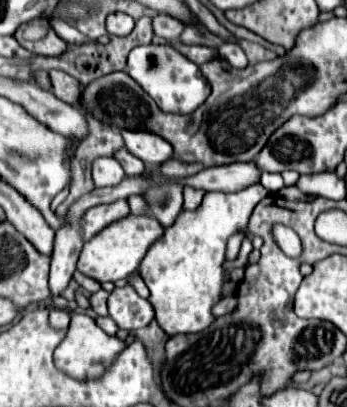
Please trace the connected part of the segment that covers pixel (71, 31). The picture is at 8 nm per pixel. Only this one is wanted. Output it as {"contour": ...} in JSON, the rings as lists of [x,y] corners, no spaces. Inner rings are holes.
{"contour":[[[49,18],[49,24],[51,24],[51,28],[55,30],[55,34],[57,34],[61,40],[65,40],[65,42],[83,42],[83,40],[89,40],[87,36],[83,36],[77,28],[73,28],[73,26],[67,24],[67,22],[51,22],[51,18]]]}

